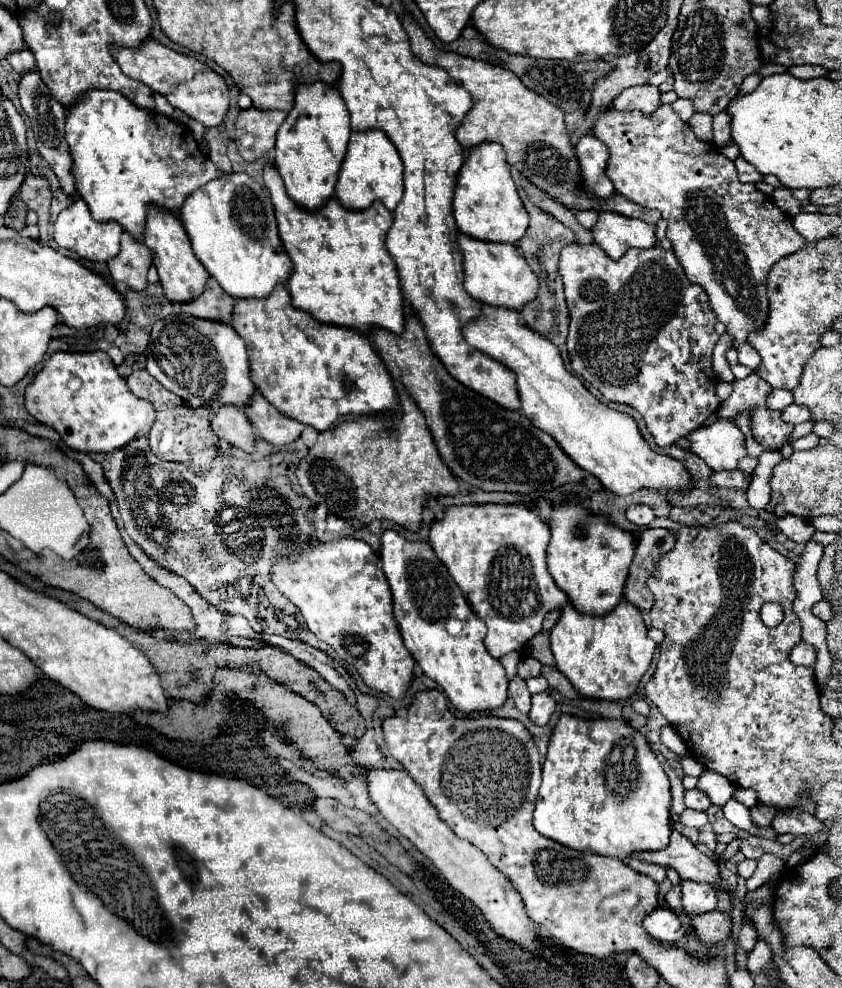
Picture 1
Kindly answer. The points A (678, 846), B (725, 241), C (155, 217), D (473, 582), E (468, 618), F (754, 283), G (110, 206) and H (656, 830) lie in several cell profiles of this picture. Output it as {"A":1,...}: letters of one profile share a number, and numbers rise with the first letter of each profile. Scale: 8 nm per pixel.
{"A":1,"B":2,"C":3,"D":4,"E":5,"F":2,"G":6,"H":7}

